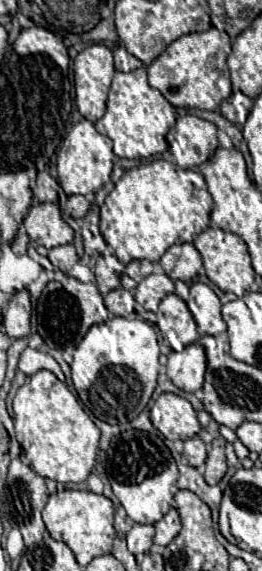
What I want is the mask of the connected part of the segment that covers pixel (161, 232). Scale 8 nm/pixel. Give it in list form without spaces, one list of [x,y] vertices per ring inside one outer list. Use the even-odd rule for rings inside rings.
[[[157,159],[123,173],[100,207],[99,228],[121,263],[127,265],[135,259],[159,261],[171,245],[191,243],[209,227],[211,207],[213,199],[201,173]]]

